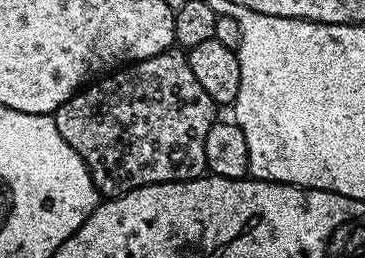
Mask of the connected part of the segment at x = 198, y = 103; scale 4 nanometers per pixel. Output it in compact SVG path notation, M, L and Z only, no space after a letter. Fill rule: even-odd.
M167 50L147 60L127 64L77 91L52 113L60 138L80 154L99 197L123 196L140 186L194 180L207 171L204 138L216 123L216 105L192 74L189 55Z

